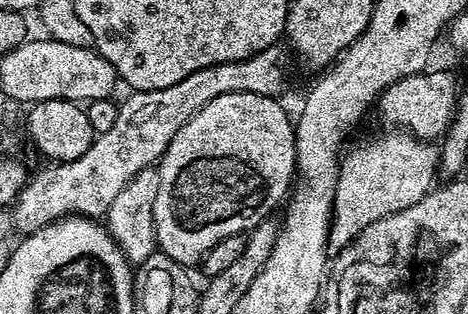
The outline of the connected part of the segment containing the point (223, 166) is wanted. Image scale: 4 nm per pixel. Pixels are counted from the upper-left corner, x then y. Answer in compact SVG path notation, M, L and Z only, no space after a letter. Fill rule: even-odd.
M233 93L212 99L196 116L188 119L168 143L156 166L158 190L154 193L154 230L158 249L176 263L197 266L220 239L255 229L274 208L283 204L294 180L295 122L286 114L278 97L255 93Z

